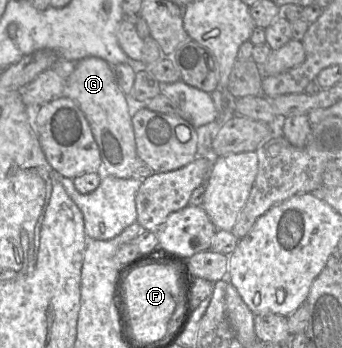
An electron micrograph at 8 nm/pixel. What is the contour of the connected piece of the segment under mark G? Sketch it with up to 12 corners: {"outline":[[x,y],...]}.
{"outline":[[75,62],[61,96],[86,117],[104,175],[139,160],[134,104],[112,66]]}

